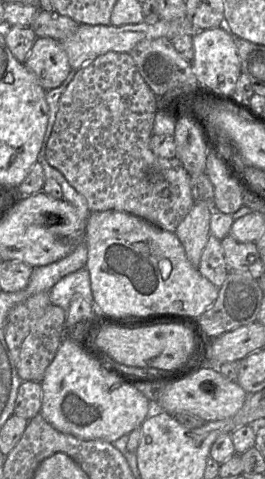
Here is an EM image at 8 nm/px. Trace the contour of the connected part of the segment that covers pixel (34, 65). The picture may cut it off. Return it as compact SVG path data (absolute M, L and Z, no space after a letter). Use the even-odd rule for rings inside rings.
M49 37L36 38L24 64L45 90L59 87L72 69L62 42Z

